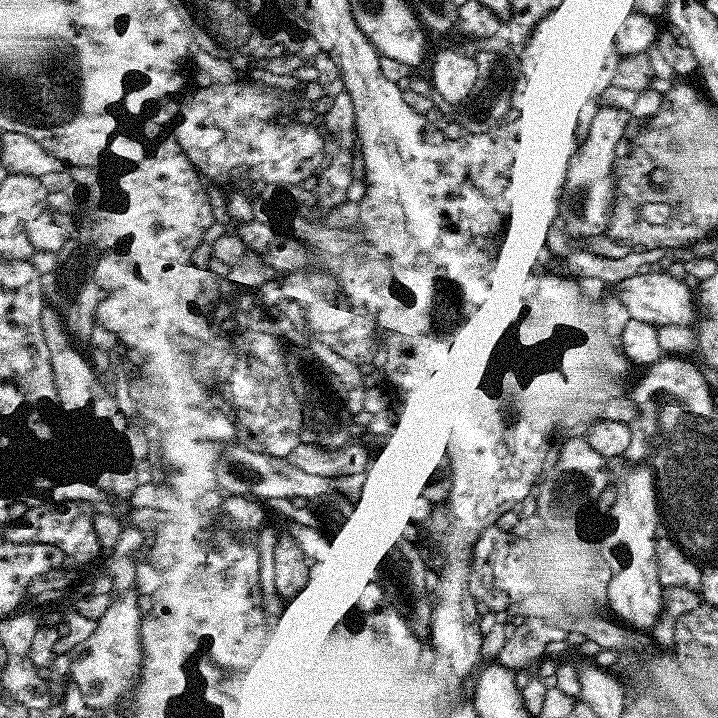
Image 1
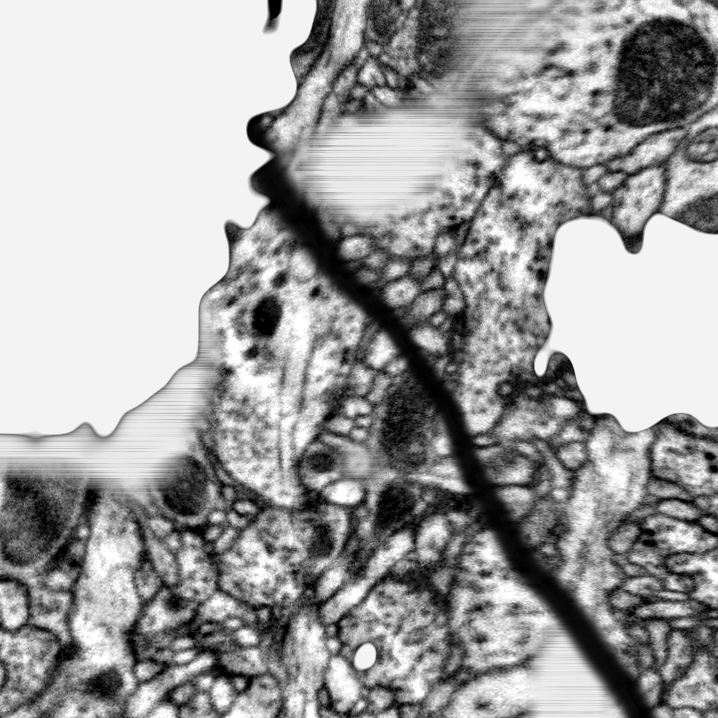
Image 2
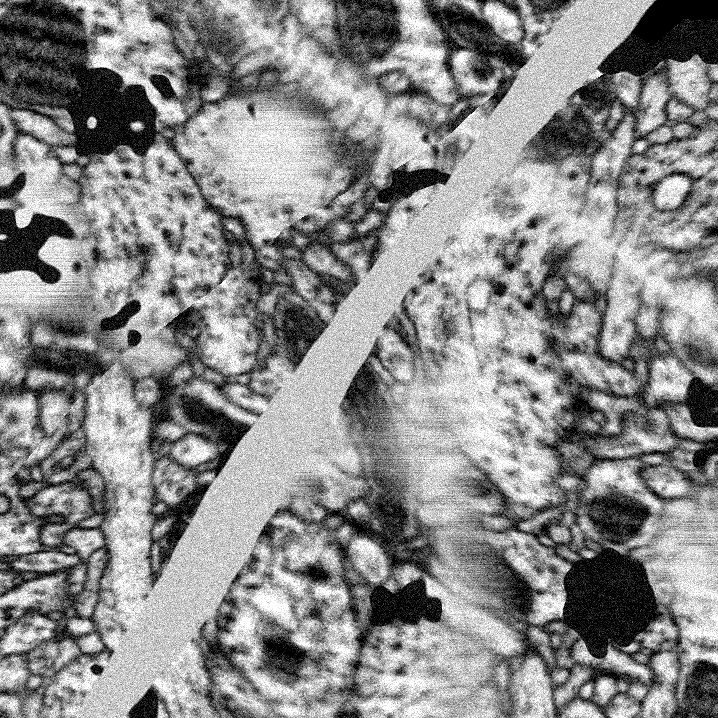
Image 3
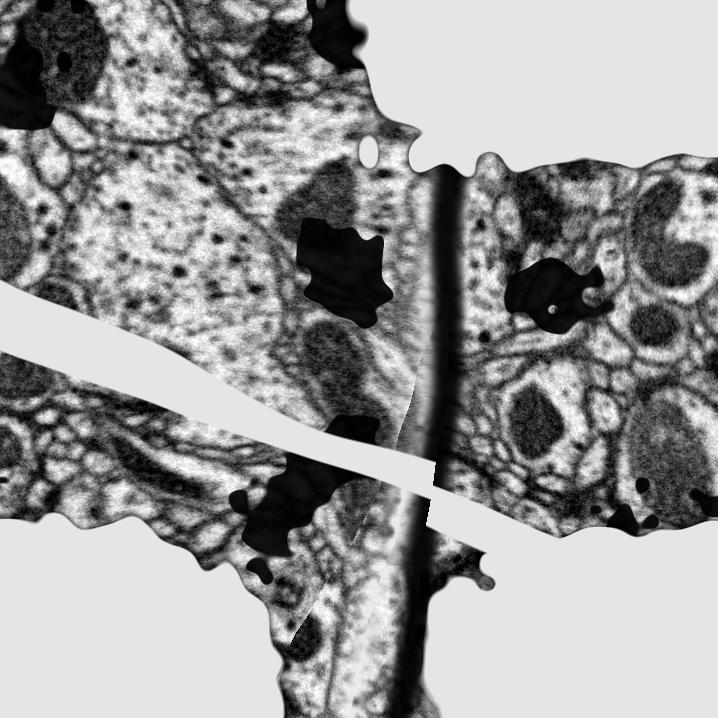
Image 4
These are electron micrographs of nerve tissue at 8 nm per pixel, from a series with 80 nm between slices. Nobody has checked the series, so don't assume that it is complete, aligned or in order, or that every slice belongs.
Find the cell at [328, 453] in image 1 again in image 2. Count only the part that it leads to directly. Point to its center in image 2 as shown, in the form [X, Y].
[358, 464]

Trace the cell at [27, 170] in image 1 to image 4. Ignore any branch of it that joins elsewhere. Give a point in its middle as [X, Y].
[71, 132]

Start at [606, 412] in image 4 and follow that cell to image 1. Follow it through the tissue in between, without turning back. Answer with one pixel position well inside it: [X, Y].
[613, 439]

